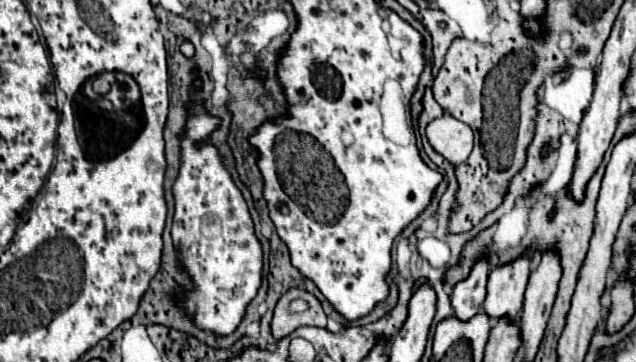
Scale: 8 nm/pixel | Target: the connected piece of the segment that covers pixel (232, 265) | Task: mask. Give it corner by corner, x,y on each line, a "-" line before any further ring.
197,103
193,109
193,115
187,119
187,137
183,137
183,153
181,153
183,163
181,163
179,177
173,185
175,217
173,217
171,237
177,249
179,261
183,263
185,271
193,281
193,289
183,293
183,299
179,301
179,305
183,305
187,311
193,313
193,319
201,329
215,331
219,335
229,335
235,331
235,327
243,319
247,303
257,295
257,289
261,285
263,251
253,233
253,221
251,221
247,203
241,191
233,185
229,173
225,171
221,157
217,155
217,149
205,143
195,147
195,143
205,141
215,127
217,127
217,119
207,115

